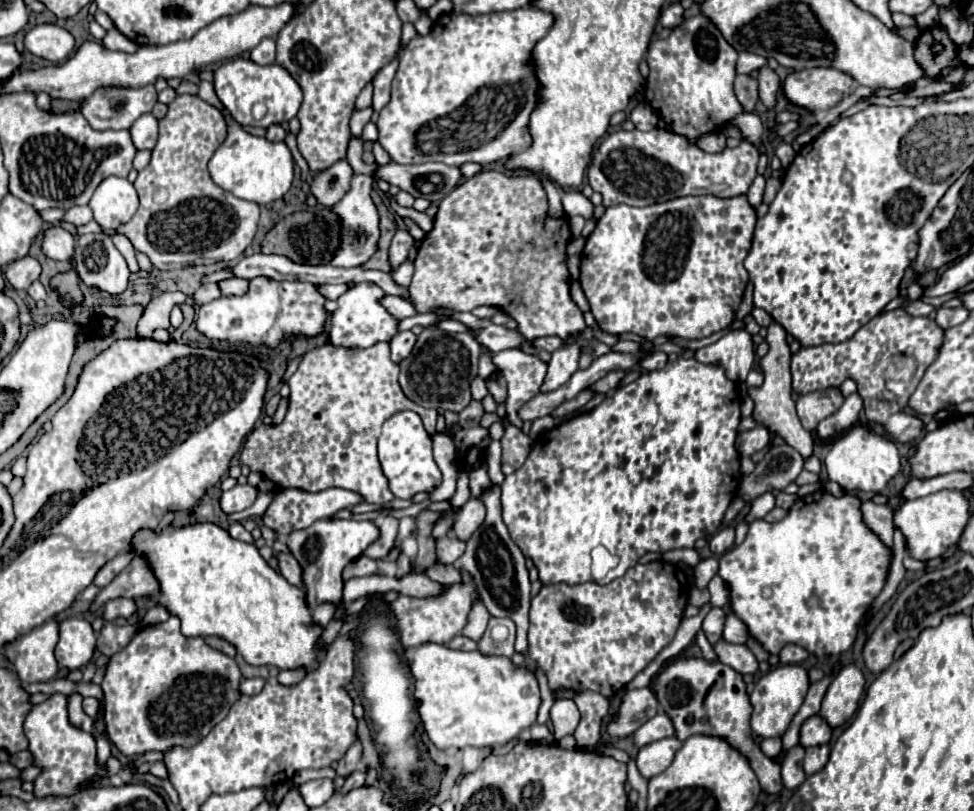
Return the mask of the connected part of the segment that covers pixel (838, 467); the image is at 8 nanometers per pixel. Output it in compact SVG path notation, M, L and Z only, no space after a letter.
M853 426L847 432L843 432L833 444L825 458L825 468L829 474L829 480L837 482L845 492L863 490L863 492L881 492L887 488L891 478L899 472L901 460L899 452L895 448L895 442L883 436L873 434L866 426Z

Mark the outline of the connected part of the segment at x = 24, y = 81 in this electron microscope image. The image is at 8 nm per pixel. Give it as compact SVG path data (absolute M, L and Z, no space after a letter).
M279 4L273 8L265 6L249 6L247 10L223 16L213 24L199 30L189 40L179 40L167 46L139 46L137 52L111 52L103 48L99 42L83 42L83 46L63 64L37 68L37 70L19 70L11 80L3 84L3 94L13 92L47 92L51 98L65 100L81 100L91 96L99 86L147 86L155 84L157 78L183 78L193 70L199 70L209 64L223 62L227 58L235 58L247 50L253 50L263 38L273 38L277 32L291 20L295 4Z

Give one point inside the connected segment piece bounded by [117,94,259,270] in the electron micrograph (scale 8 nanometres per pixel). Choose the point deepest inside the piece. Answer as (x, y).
(184, 220)

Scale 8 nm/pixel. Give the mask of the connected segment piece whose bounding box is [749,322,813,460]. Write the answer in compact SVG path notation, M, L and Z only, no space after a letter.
M771 322L767 328L767 338L765 338L769 344L769 352L763 358L759 358L759 368L763 370L765 380L763 380L763 386L749 390L749 396L755 402L753 420L759 426L767 428L769 432L781 436L791 448L795 448L807 460L813 456L813 434L801 426L797 410L795 410L795 402L791 400L791 368L789 368L791 350L785 338L787 338L787 332L783 330L783 326L779 326L777 322Z

